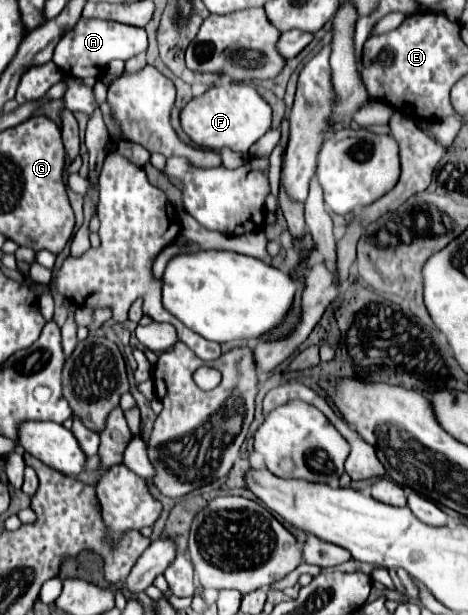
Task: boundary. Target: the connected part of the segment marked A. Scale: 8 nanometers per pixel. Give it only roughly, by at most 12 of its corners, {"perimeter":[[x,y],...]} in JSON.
{"perimeter":[[80,17],[54,49],[72,77],[148,47],[146,31]]}

